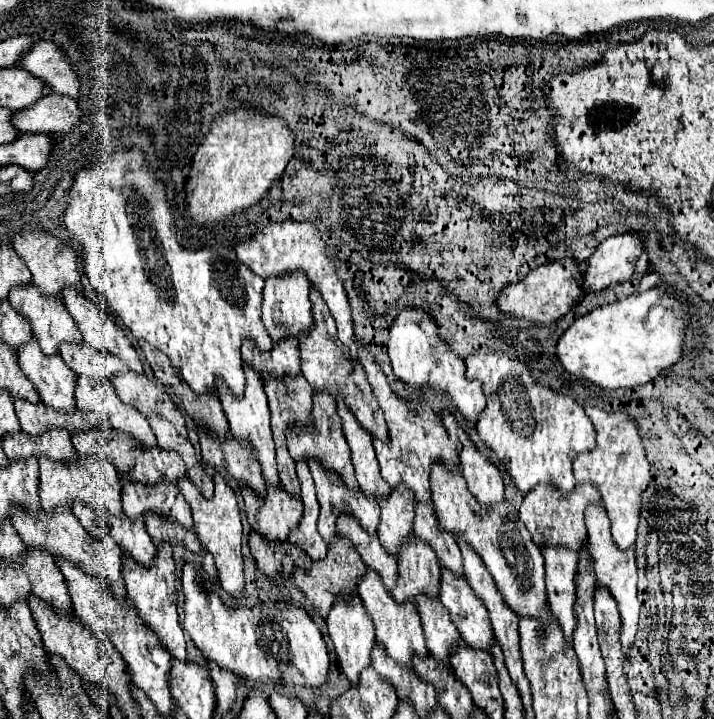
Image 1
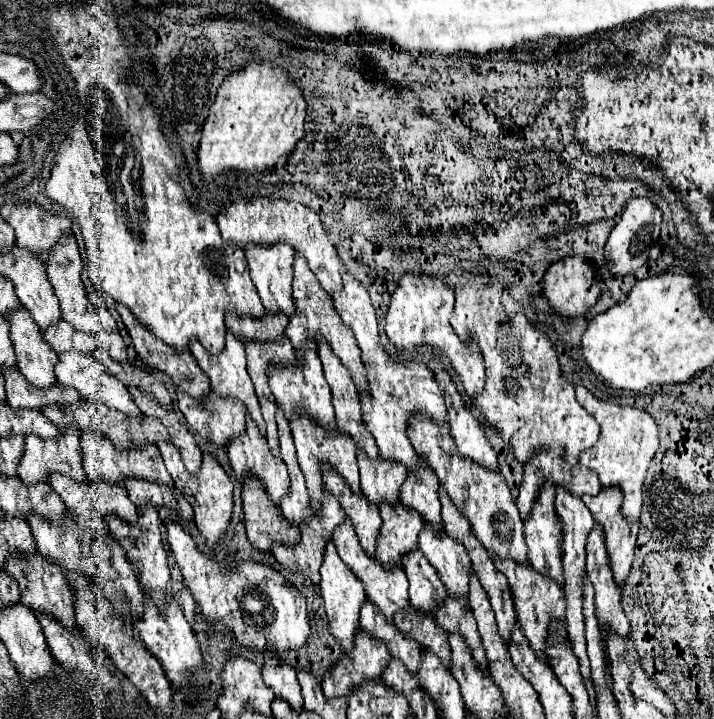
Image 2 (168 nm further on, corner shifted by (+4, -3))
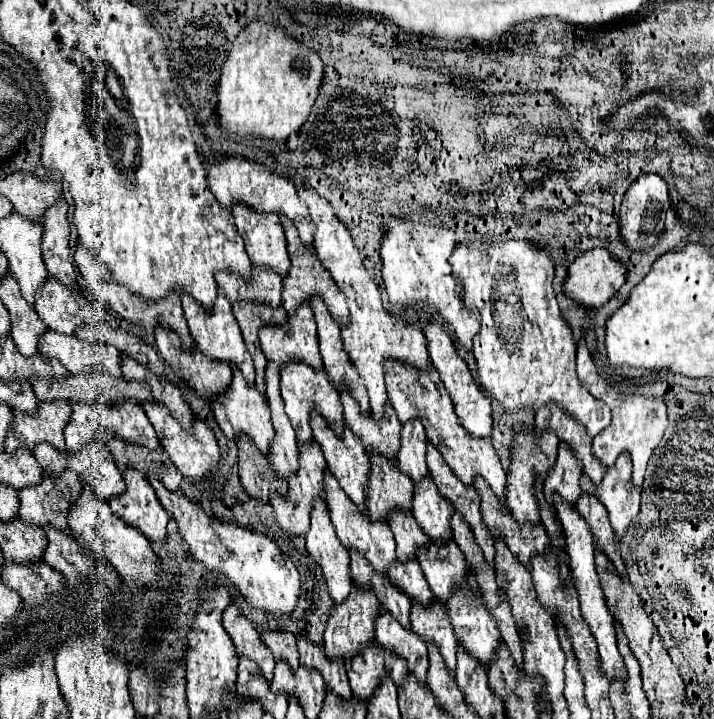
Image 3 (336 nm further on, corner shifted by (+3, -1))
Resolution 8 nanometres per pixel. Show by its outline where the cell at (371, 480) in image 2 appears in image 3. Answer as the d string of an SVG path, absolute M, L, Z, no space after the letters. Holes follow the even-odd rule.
M339 390L339 394L345 422L361 438L363 446L365 448L373 446L387 458L397 458L401 422L397 422L393 404L385 402L385 406L389 406L389 422L373 422L373 416L361 412L359 402L349 394L349 390Z

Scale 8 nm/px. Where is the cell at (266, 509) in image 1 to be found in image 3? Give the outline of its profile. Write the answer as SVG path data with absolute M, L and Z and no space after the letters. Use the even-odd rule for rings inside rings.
M231 366L231 368L233 368L233 378L231 378L229 390L225 394L219 394L217 398L211 398L211 408L213 408L215 420L217 420L219 428L225 432L227 438L235 440L241 434L247 434L249 438L255 440L257 448L265 456L269 456L269 446L271 446L271 440L275 436L275 430L273 430L273 424L271 424L271 418L269 418L267 400L255 386L249 386L245 382L245 378L241 378L241 372L237 370L237 366Z

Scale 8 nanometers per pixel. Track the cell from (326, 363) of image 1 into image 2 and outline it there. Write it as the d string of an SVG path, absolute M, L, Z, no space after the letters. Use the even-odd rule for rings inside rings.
M296 254L296 260L294 260L294 300L296 300L296 314L290 318L290 324L286 328L286 336L288 336L288 340L292 340L292 346L296 350L300 350L308 342L318 344L320 338L326 340L328 346L332 348L332 352L350 370L350 376L354 380L358 392L368 396L368 382L364 380L364 364L360 360L360 348L358 348L358 344L354 340L354 334L350 332L350 328L344 328L340 316L334 310L332 300L320 288L316 276L308 268L308 264L304 262L304 256L300 256L300 254Z

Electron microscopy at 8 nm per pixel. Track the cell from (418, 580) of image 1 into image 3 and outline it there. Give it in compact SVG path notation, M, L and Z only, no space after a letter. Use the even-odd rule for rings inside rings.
M367 450L371 460L369 470L369 490L365 490L365 506L373 520L385 518L389 510L403 508L411 510L413 498L413 482L397 470L397 462L389 462L389 458L381 458L377 450Z

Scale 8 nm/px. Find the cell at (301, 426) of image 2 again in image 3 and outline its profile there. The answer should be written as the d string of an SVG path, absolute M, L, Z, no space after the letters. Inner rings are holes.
M289 362L287 366L281 368L279 390L281 390L283 402L285 402L285 414L289 416L291 424L293 424L293 430L297 432L297 440L299 442L313 440L311 426L309 426L311 412L323 414L325 420L331 424L331 428L337 434L341 434L341 430L343 430L343 410L341 410L341 402L339 402L339 392L333 386L333 382L329 382L329 376L325 374L325 368L313 370L305 362Z

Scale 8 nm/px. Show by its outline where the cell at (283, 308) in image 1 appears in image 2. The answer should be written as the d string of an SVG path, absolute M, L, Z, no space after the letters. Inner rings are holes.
M274 244L268 248L250 246L246 250L246 262L250 268L252 282L260 294L262 306L268 314L286 314L288 318L296 312L292 300L292 264L294 264L294 250L288 244Z

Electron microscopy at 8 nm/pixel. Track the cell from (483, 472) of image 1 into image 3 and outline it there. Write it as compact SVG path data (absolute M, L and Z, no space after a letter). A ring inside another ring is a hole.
M427 322L423 326L423 332L427 336L427 350L429 350L429 356L431 356L431 362L433 366L439 370L441 374L441 380L445 382L445 388L449 392L449 396L453 398L453 404L455 404L455 412L459 416L459 422L461 426L471 434L471 436L477 436L477 438L485 438L485 436L491 436L491 398L481 390L481 386L475 382L471 370L467 368L467 362L457 354L455 346L453 346L453 340L451 336L447 334L447 330L437 324L437 322Z

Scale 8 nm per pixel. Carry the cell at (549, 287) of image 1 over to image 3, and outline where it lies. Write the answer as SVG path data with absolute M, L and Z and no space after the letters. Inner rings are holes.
M593 248L583 256L579 256L569 266L569 276L563 288L565 288L565 294L575 302L591 308L599 308L615 296L615 292L625 284L625 280L627 280L627 268L619 262L619 258L611 258L611 254L605 248Z

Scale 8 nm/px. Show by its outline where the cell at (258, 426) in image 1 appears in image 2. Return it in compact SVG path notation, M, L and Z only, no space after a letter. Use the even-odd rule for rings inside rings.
M232 332L226 334L226 346L224 346L224 352L218 354L218 356L212 356L208 354L198 340L192 340L192 346L190 346L190 352L192 356L196 358L198 366L202 368L202 372L210 378L212 382L212 390L218 394L218 396L226 396L226 398L236 398L240 400L246 408L248 408L248 416L256 422L256 426L260 428L260 432L264 434L264 420L262 420L262 414L260 414L260 404L258 404L258 396L252 388L252 380L246 372L246 356L244 356L244 342L240 342L236 336L232 336Z

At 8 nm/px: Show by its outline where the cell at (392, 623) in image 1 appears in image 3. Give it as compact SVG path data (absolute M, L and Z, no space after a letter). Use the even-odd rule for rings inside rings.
M325 468L323 488L325 488L325 502L327 502L327 508L329 508L329 514L331 514L331 522L337 528L337 536L343 542L343 546L355 548L363 558L367 558L371 562L371 566L379 574L385 576L387 570L391 566L395 566L395 560L397 560L395 540L393 540L393 534L389 530L389 524L387 522L373 522L367 512L361 514L361 510L357 510L357 506L353 506L353 502L349 502L349 496L341 490L337 478L333 478L327 468Z

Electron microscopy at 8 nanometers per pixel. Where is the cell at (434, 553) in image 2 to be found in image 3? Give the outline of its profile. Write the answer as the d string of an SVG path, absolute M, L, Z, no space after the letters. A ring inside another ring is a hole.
M425 478L421 486L413 490L413 516L423 528L423 532L433 542L447 542L451 540L451 516L453 506L437 494L437 486L433 486L433 478Z

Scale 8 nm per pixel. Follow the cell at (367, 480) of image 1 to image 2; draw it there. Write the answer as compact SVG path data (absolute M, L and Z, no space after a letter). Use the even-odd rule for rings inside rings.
M320 340L318 356L324 366L324 376L332 388L332 404L336 410L336 424L338 430L348 434L356 446L362 446L364 452L368 452L370 460L378 460L378 448L372 440L372 436L366 432L366 426L362 424L360 414L360 398L356 392L356 386L348 374L348 370L340 364L338 356L332 354L326 342Z

